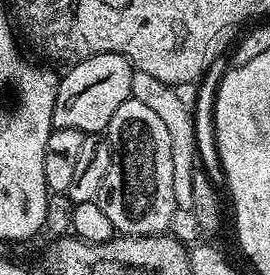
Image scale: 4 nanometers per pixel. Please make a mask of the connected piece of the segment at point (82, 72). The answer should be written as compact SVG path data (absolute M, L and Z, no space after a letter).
M96 54L72 63L66 70L69 71L60 75L57 84L54 127L75 128L83 135L108 131L111 116L131 96L133 65L121 54Z

